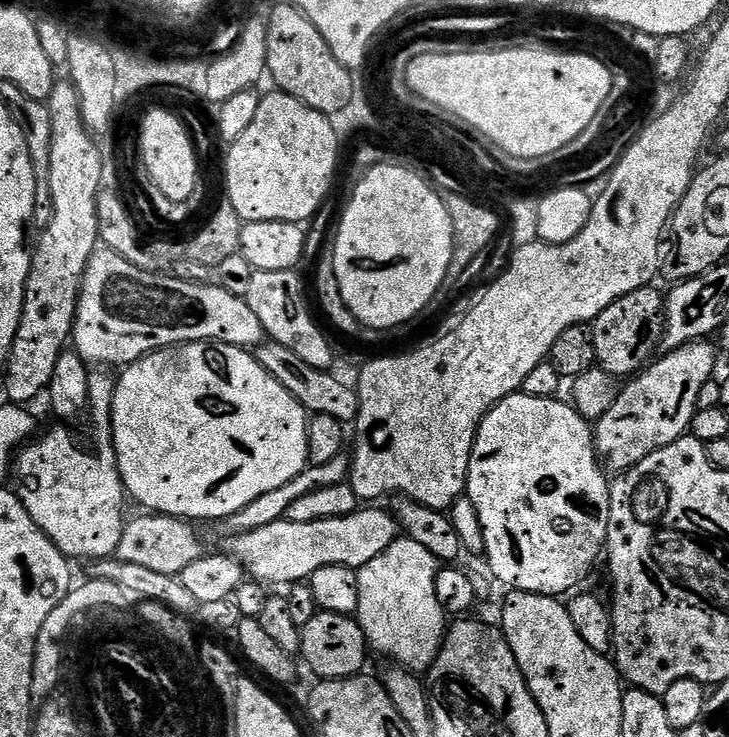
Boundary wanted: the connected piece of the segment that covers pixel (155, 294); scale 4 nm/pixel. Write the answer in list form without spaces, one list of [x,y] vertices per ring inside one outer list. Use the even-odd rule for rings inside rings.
[[[100,246],[90,258],[80,282],[80,297],[76,307],[76,321],[72,327],[70,344],[89,366],[127,366],[141,360],[146,354],[174,344],[189,344],[199,340],[217,340],[249,350],[265,343],[266,333],[258,314],[250,310],[243,295],[235,296],[213,282],[183,280],[178,274],[163,276],[163,271],[140,269],[114,250]]]

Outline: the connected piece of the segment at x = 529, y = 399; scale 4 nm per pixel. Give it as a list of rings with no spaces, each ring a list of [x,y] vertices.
[[[518,391],[512,396],[506,397],[502,402],[498,402],[492,409],[489,410],[484,416],[484,420],[480,424],[480,429],[476,435],[476,441],[472,447],[472,453],[470,454],[470,466],[468,467],[468,487],[466,494],[474,502],[474,510],[478,510],[478,522],[482,522],[482,534],[484,535],[484,551],[483,555],[486,557],[486,568],[490,573],[493,572],[502,583],[505,584],[505,589],[515,590],[518,592],[533,592],[535,596],[551,596],[553,598],[560,598],[565,595],[570,586],[575,586],[578,582],[582,582],[584,578],[594,572],[596,567],[596,559],[601,559],[602,553],[605,551],[608,543],[608,519],[610,518],[610,494],[612,489],[610,487],[609,477],[606,475],[605,469],[602,467],[600,458],[596,454],[596,442],[594,439],[594,428],[589,421],[585,420],[579,412],[576,411],[575,407],[571,403],[565,402],[563,404],[560,398],[553,398],[547,400],[546,398],[534,398],[533,396],[527,396],[524,391]]]

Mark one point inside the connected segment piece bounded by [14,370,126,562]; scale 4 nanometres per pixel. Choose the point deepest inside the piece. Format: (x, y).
(76, 496)

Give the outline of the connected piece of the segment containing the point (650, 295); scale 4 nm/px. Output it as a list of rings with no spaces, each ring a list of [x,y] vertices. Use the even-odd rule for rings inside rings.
[[[656,286],[639,288],[606,306],[590,327],[594,334],[596,363],[613,378],[631,378],[657,355],[664,338],[665,293]]]

